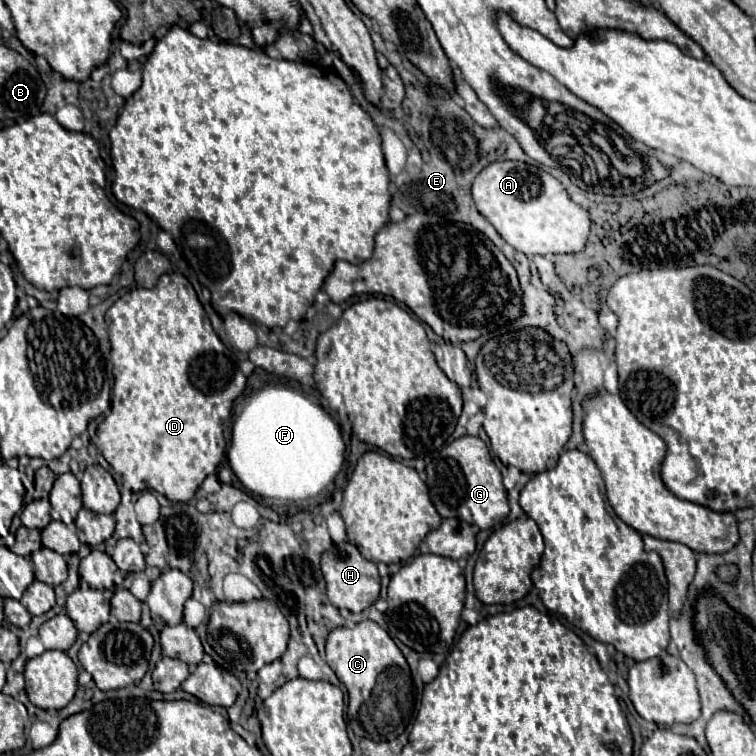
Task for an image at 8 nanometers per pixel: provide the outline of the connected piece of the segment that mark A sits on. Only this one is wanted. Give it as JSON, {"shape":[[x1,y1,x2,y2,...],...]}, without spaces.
{"shape":[[517,161,489,163,473,181,473,201,477,211,497,229,497,233,525,255,577,253,589,235,589,215,569,199,565,187,543,169]]}

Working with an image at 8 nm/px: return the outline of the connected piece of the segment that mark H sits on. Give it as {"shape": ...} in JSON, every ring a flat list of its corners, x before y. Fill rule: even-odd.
{"shape":[[345,541,333,545,329,551,321,555,321,571,327,585,327,597,337,609,349,609,351,613,361,613,369,605,373,605,379,597,379,573,373,561,367,561,359,549]]}

